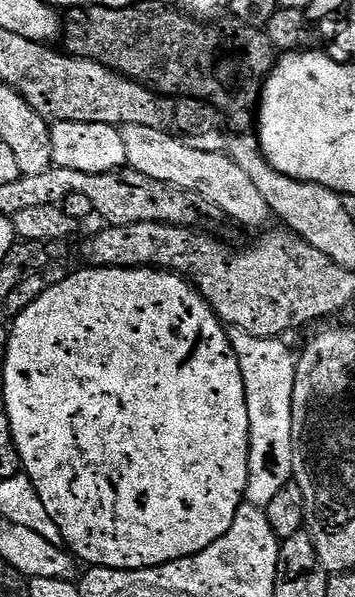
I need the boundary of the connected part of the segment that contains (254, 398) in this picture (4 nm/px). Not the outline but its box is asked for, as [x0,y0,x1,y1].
[229,327,296,508]

